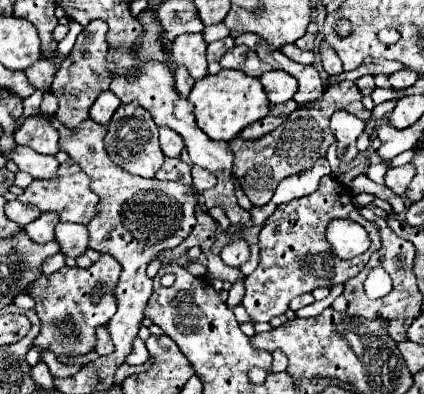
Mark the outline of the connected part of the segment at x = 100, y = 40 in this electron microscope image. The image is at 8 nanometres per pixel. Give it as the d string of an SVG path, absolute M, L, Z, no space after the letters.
M90 21L84 31L78 35L74 49L70 51L70 55L66 57L66 61L62 63L62 67L58 69L54 83L52 83L52 93L58 97L60 107L56 111L56 119L70 131L78 129L78 125L82 121L88 119L88 111L94 105L94 101L98 99L98 95L102 91L106 91L110 87L112 81L112 73L108 71L108 43L106 43L106 31L108 25L104 21Z

